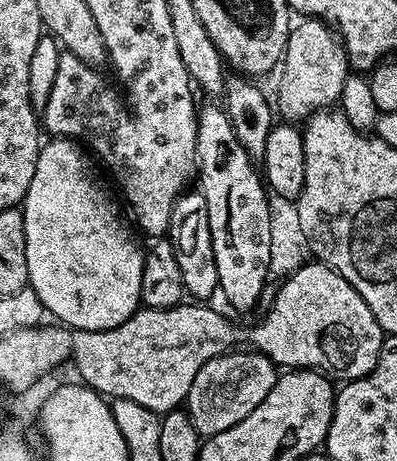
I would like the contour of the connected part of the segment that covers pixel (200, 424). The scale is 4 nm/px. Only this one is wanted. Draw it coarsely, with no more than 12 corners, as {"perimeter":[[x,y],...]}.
{"perimeter":[[233,348],[198,368],[186,399],[202,436],[270,396],[277,366]]}

